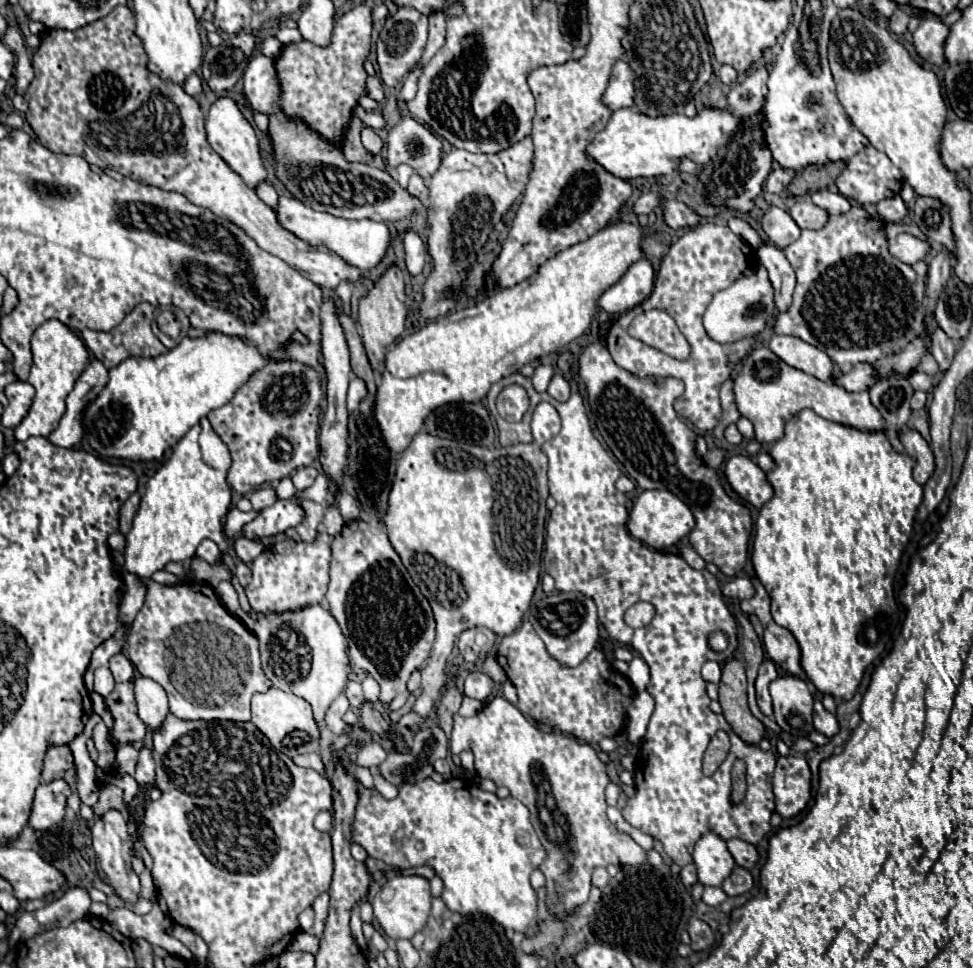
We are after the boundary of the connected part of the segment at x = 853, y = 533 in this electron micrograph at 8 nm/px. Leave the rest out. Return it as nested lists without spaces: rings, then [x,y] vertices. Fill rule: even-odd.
[[[804,409],[798,415],[794,415],[786,423],[786,433],[780,441],[772,443],[770,455],[776,461],[776,469],[768,473],[768,481],[774,487],[774,497],[760,509],[758,521],[756,521],[756,535],[754,535],[754,549],[752,549],[752,563],[756,569],[756,575],[760,583],[766,587],[772,599],[772,617],[778,625],[786,627],[800,645],[800,665],[806,673],[806,677],[814,683],[814,687],[820,693],[840,697],[840,699],[852,699],[860,679],[868,665],[872,665],[886,649],[886,643],[894,633],[900,631],[900,605],[894,597],[894,575],[900,567],[900,559],[904,553],[904,547],[912,535],[912,525],[916,511],[922,503],[922,487],[912,479],[912,467],[914,461],[908,455],[900,455],[892,449],[890,441],[884,433],[864,433],[852,427],[844,427],[832,421],[822,419],[812,409]]]

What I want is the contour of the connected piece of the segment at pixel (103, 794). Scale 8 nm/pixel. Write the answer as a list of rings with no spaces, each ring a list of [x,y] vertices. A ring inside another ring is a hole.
[[[115,785],[100,789],[98,801],[92,809],[93,812],[99,816],[102,816],[110,809],[119,810],[123,814],[128,812],[127,807],[123,802],[122,790]]]

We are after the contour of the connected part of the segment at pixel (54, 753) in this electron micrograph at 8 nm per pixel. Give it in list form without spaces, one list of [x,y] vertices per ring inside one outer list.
[[[56,745],[48,747],[48,753],[44,757],[44,769],[42,769],[42,781],[54,781],[64,777],[68,769],[74,767],[72,751],[68,745]]]

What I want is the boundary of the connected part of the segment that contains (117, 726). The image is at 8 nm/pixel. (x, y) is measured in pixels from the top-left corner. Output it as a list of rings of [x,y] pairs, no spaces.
[[[132,681],[118,683],[106,699],[114,717],[114,729],[110,733],[110,739],[118,743],[142,741],[146,735],[146,723],[138,717]]]

